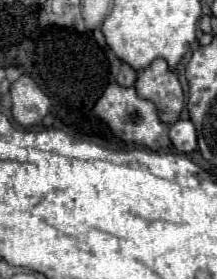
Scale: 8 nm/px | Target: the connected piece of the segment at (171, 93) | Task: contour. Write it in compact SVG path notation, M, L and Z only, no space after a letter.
M158 58L148 68L140 70L136 90L142 98L152 100L158 106L160 120L174 124L184 108L184 92L178 76L168 68L166 60Z

